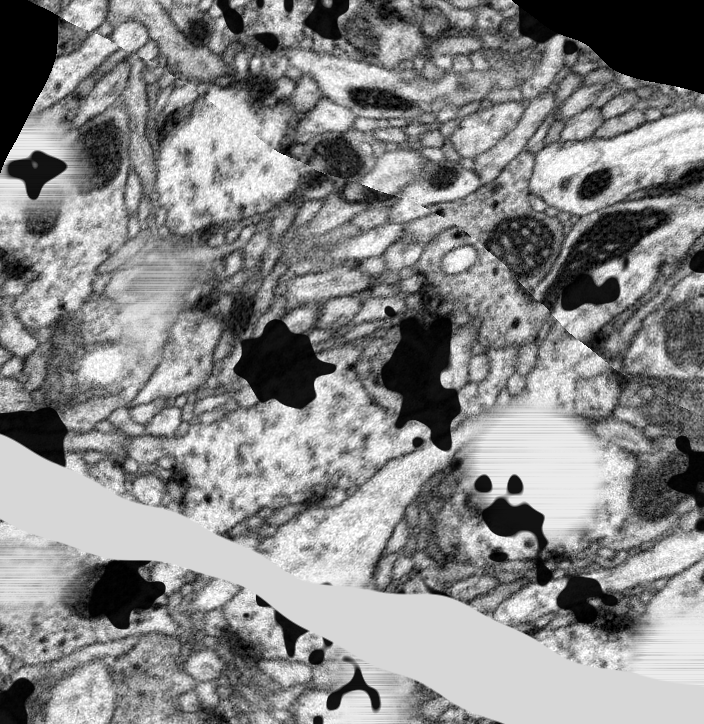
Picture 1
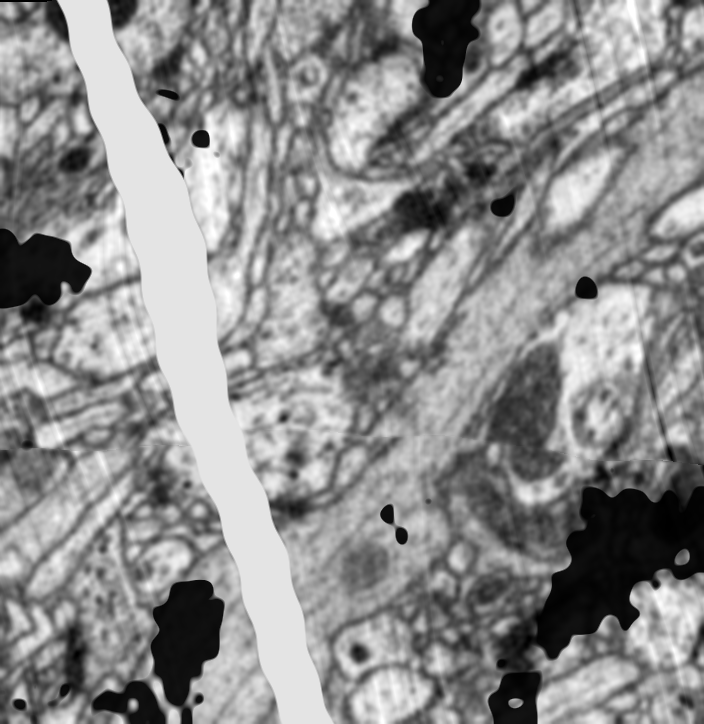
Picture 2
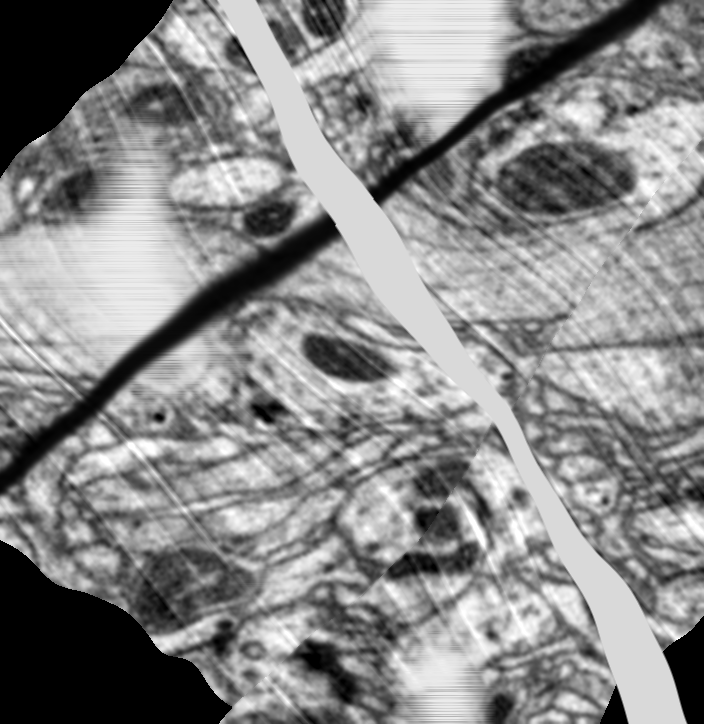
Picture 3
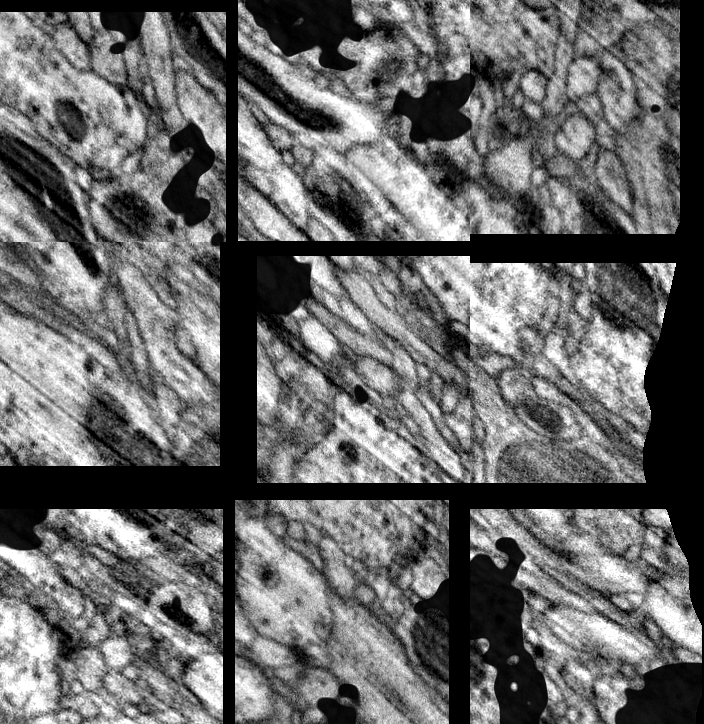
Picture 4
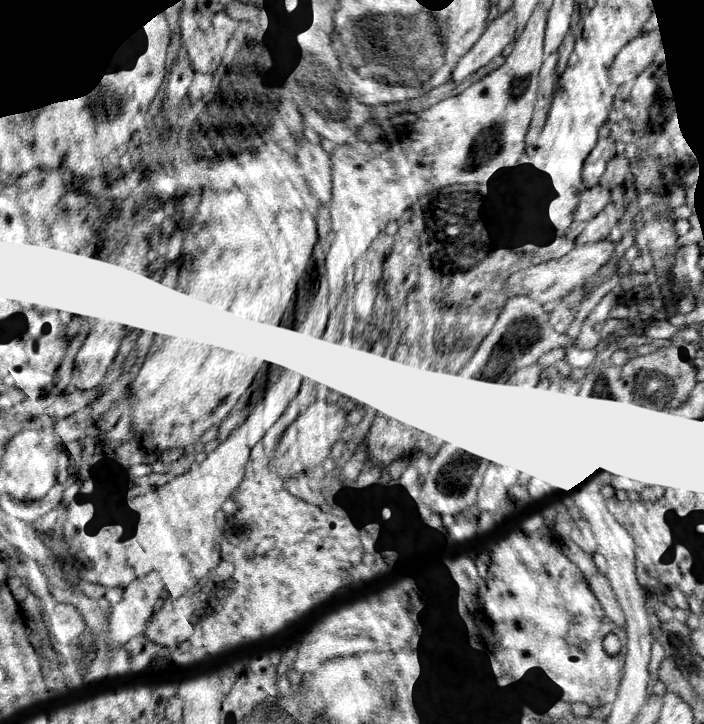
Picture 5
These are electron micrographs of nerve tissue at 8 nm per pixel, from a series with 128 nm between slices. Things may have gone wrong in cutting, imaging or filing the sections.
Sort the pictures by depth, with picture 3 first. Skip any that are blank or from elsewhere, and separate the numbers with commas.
3, 2, 4, 1, 5

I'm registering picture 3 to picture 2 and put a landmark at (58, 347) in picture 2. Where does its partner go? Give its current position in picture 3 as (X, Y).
(382, 550)

